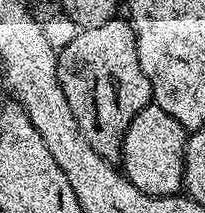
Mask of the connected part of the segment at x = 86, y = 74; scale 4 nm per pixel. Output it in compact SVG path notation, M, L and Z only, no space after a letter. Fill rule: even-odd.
M116 18L105 22L105 26L82 29L68 45L58 49L57 55L57 78L61 82L61 90L65 90L65 98L69 98L77 126L81 126L81 134L85 134L85 142L89 142L101 158L118 161L129 122L141 114L143 107L152 103L151 83L149 78L145 78L145 70L141 70L141 62L137 58L137 38L131 29L130 19Z

